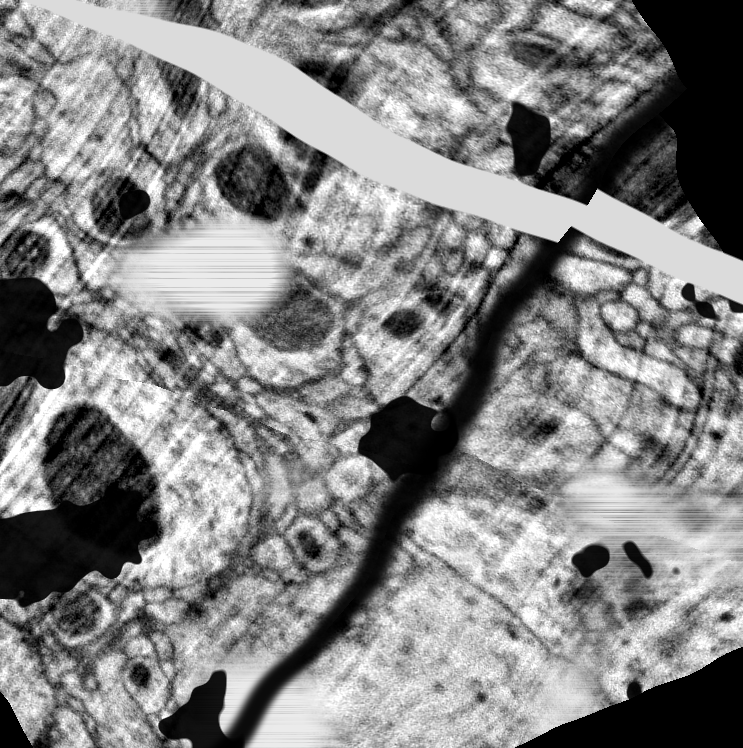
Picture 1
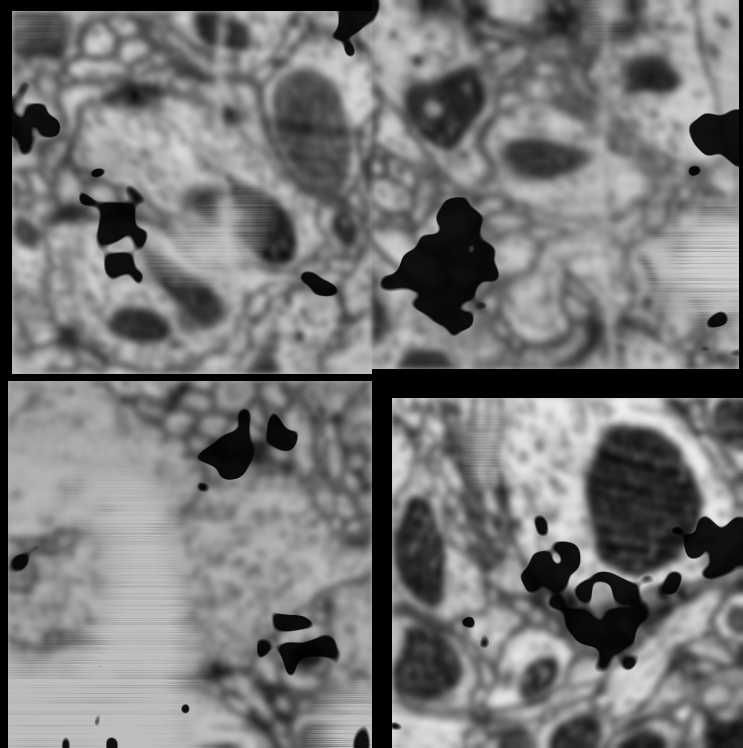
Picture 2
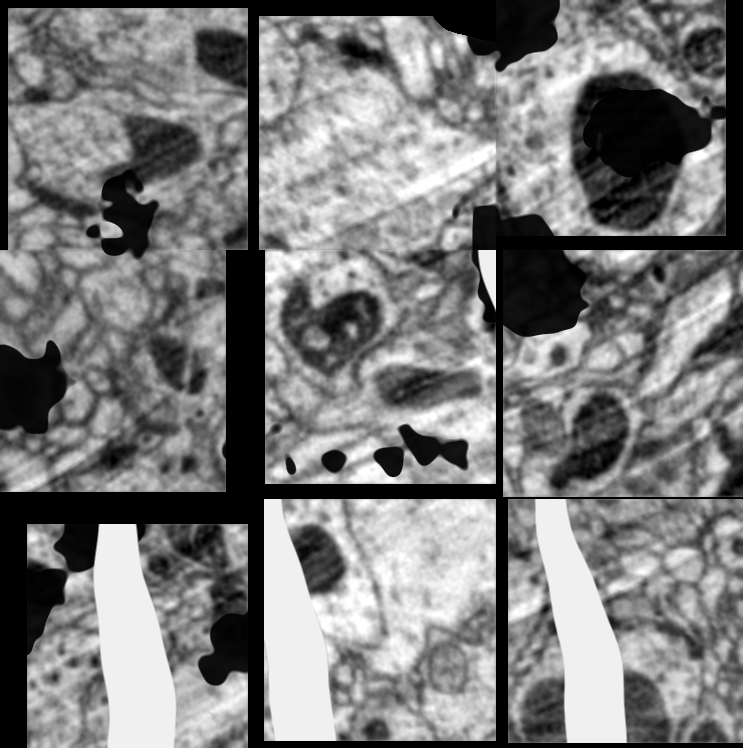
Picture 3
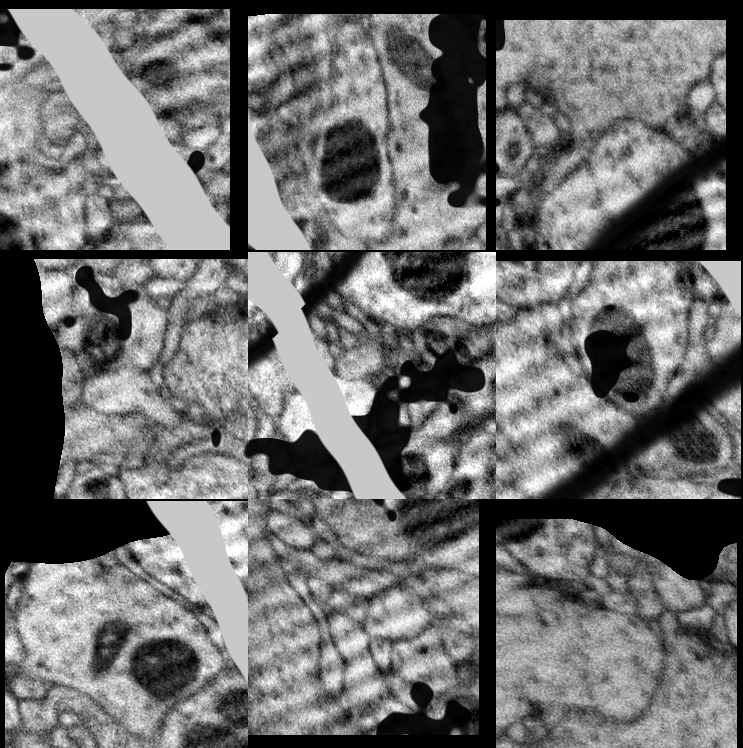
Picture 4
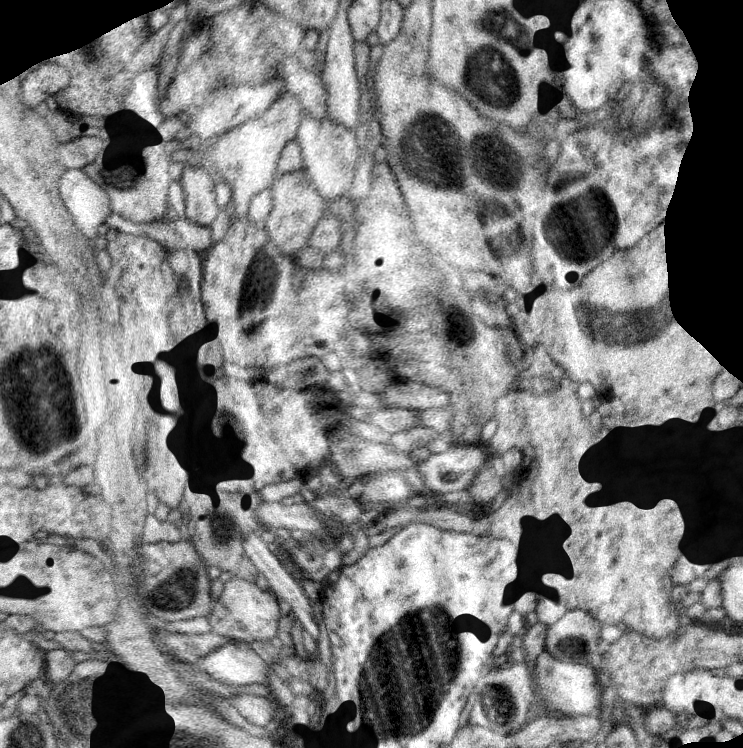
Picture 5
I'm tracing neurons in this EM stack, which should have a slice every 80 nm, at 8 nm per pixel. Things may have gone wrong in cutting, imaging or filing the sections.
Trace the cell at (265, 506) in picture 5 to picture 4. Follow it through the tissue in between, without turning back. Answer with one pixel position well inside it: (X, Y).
(289, 260)

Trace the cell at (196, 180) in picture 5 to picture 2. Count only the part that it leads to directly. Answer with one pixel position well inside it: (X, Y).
(97, 41)

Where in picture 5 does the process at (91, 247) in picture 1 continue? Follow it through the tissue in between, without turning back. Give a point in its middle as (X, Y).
(247, 616)

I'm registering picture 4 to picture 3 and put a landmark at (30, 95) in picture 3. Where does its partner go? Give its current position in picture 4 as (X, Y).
(148, 459)

